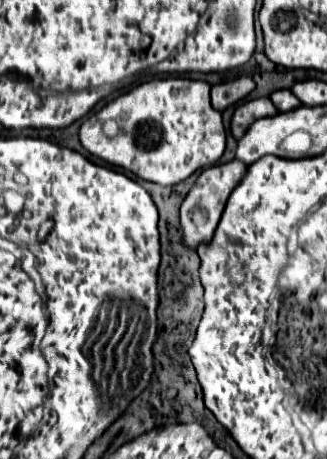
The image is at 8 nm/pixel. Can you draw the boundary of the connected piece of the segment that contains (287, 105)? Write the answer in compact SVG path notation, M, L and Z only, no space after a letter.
M288 89L274 91L274 93L270 95L270 99L272 99L272 103L278 107L278 111L292 111L294 107L300 107L300 105L302 105L300 99L298 99L292 91L288 91Z

